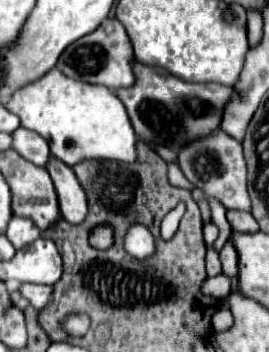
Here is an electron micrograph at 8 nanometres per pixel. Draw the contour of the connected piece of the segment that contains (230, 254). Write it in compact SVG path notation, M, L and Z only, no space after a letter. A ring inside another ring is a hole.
M230 241L220 251L220 261L222 261L222 273L226 273L228 277L236 277L238 275L238 253L232 247Z

